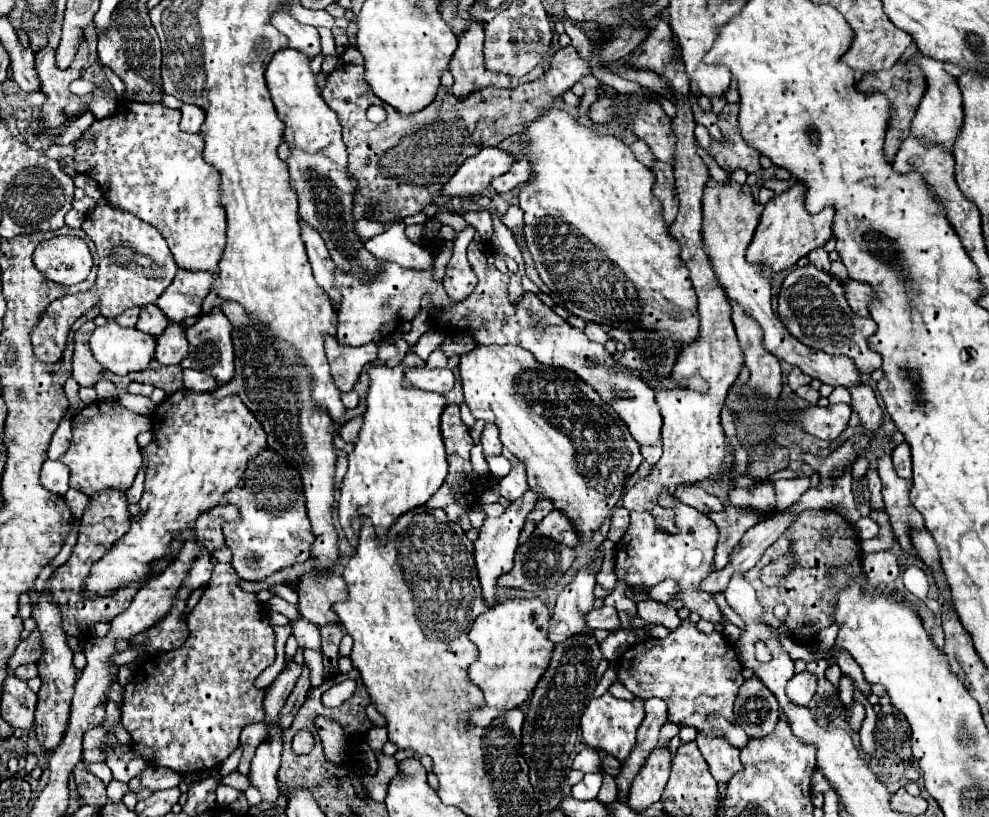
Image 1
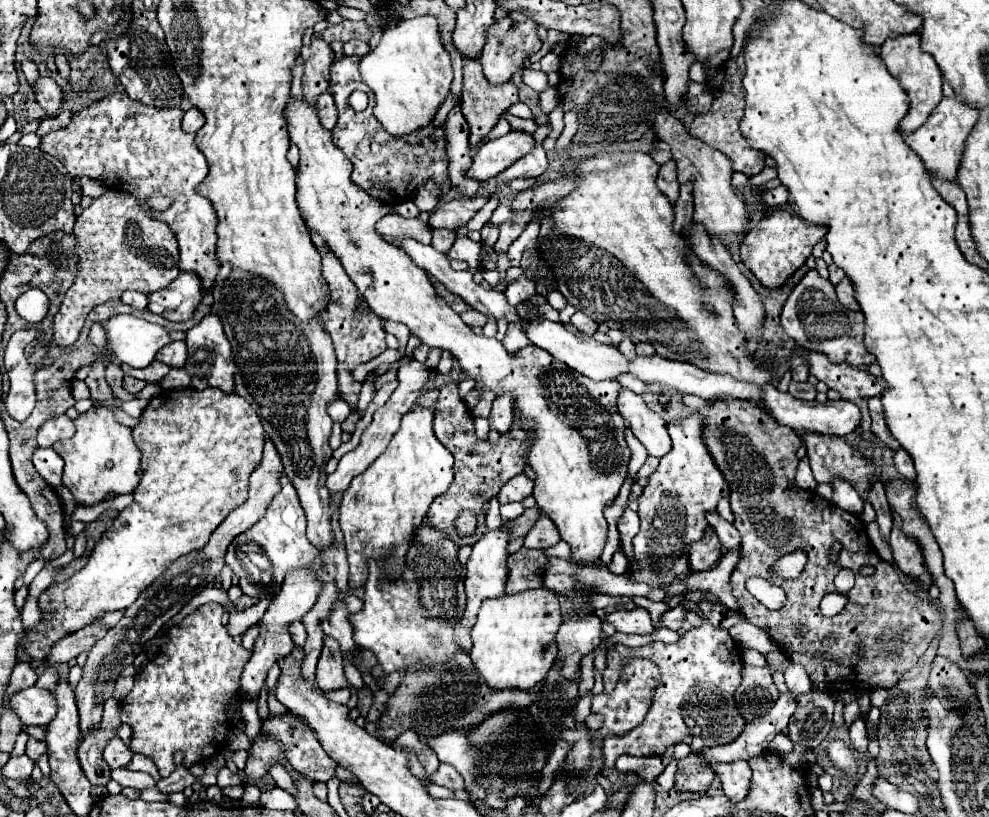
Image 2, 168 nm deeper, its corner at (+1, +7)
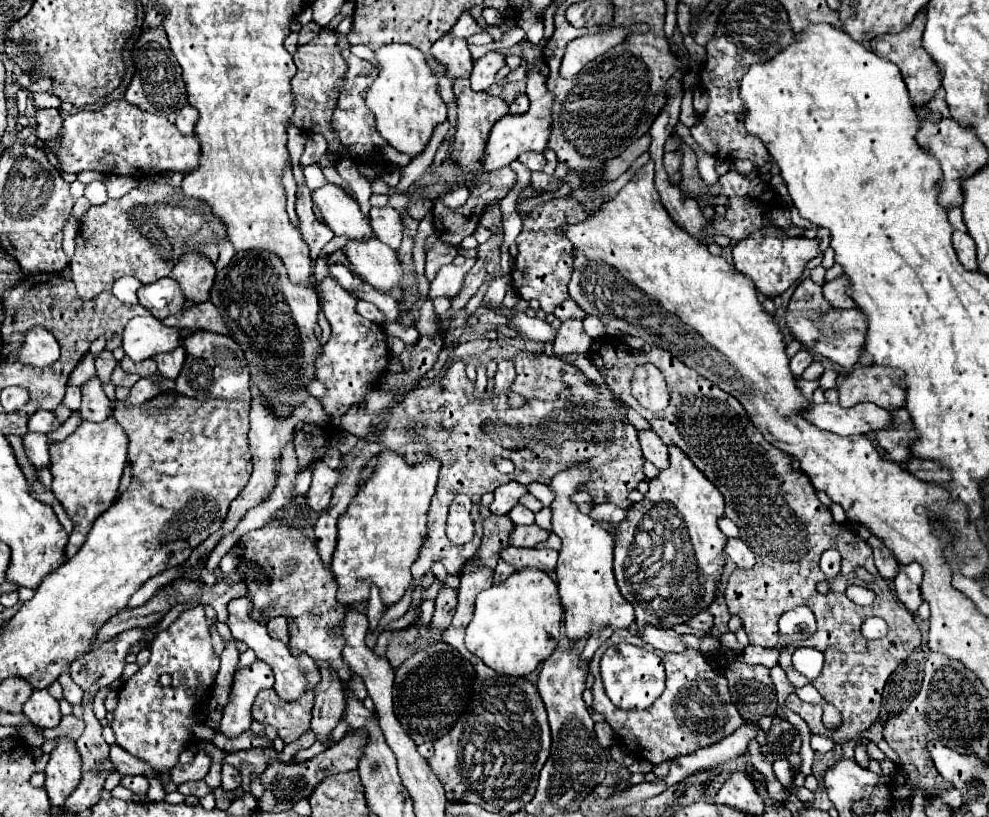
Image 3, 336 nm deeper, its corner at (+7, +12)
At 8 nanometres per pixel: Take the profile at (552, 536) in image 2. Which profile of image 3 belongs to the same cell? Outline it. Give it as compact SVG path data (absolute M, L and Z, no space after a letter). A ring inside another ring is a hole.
M527 525L527 527L515 527L509 535L509 543L513 547L535 547L537 543L545 541L549 533L537 525Z

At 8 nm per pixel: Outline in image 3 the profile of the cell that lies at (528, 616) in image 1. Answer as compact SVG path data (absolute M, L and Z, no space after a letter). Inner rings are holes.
M541 569L515 571L505 583L493 585L477 595L475 615L467 627L465 645L487 667L525 677L539 667L557 647L561 635L563 607L557 583Z

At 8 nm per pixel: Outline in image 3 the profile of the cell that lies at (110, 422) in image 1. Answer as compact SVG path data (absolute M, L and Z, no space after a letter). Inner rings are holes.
M113 417L101 423L83 421L65 441L53 443L49 447L49 455L49 471L53 475L51 491L73 521L73 531L67 545L67 557L73 557L83 545L93 521L97 519L97 513L109 509L117 497L121 473L127 465L127 435Z

